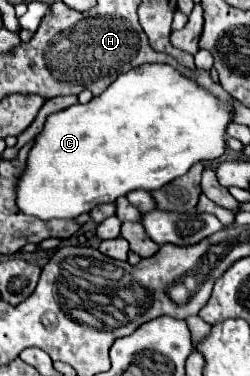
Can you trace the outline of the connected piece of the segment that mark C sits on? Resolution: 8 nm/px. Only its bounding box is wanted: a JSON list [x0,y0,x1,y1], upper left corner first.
[16,64,234,220]

